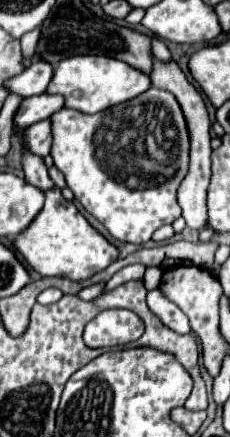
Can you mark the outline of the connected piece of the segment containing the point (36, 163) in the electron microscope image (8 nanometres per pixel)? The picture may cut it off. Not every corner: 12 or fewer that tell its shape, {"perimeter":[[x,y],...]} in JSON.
{"perimeter":[[22,151],[26,181],[40,191],[54,189],[44,159]]}

